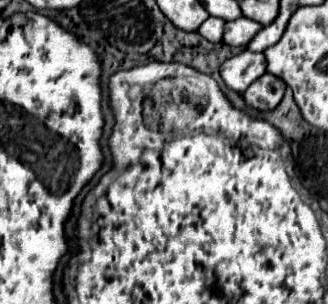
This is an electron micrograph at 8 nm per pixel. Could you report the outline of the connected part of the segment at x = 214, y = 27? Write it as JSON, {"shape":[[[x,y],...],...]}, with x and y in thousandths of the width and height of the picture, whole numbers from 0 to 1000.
{"shape":[[[631,59],[631,66],[607,86],[601,105],[607,105],[619,125],[631,125],[637,138],[674,138],[680,86],[686,86],[686,72],[674,72],[674,66],[662,66],[662,59]]]}

